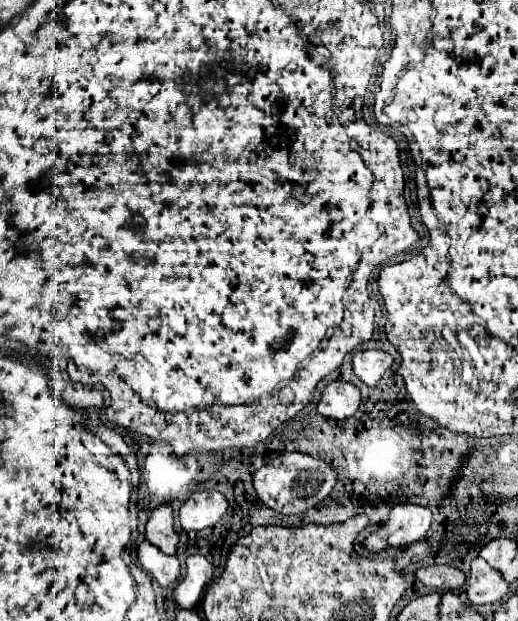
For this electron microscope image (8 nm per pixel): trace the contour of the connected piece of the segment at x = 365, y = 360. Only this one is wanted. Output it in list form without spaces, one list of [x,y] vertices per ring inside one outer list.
[[[380,349],[356,351],[354,359],[352,359],[356,377],[360,381],[364,381],[366,385],[376,385],[382,379],[382,375],[390,369],[390,365],[392,365],[392,355],[388,355]]]

